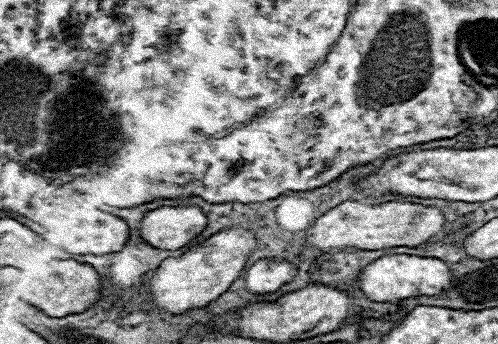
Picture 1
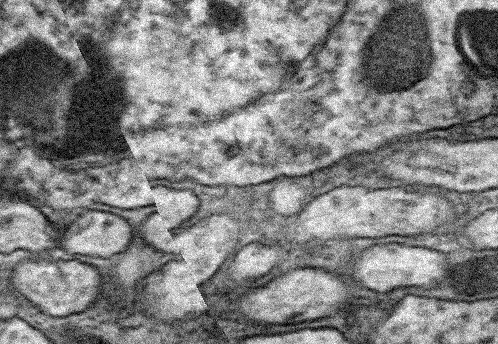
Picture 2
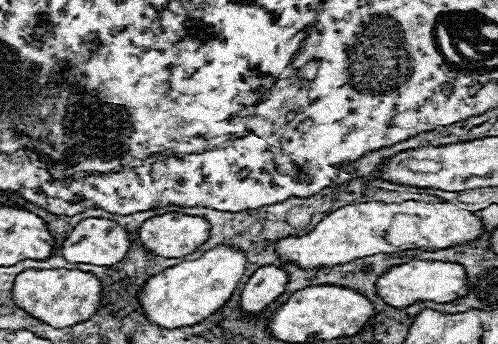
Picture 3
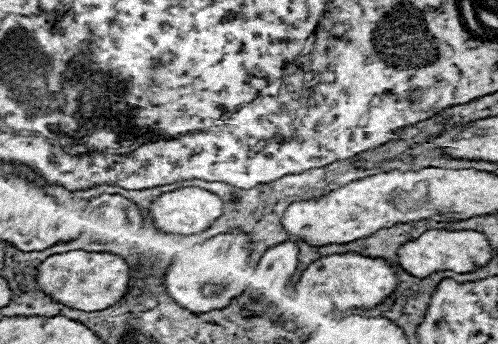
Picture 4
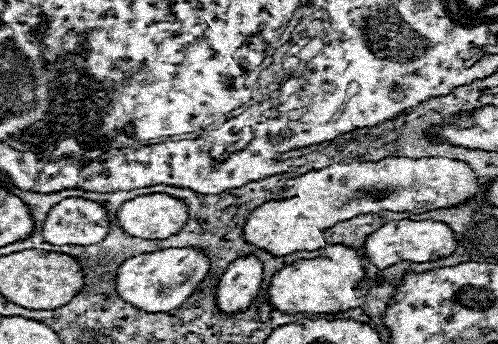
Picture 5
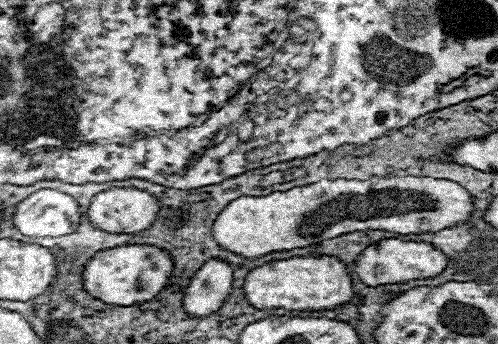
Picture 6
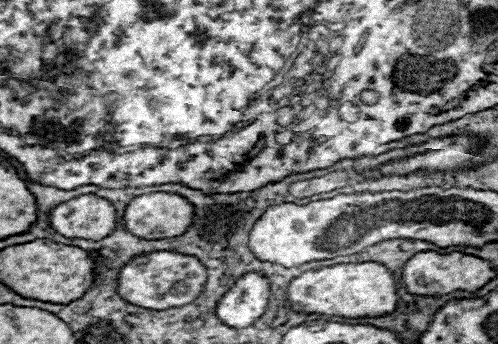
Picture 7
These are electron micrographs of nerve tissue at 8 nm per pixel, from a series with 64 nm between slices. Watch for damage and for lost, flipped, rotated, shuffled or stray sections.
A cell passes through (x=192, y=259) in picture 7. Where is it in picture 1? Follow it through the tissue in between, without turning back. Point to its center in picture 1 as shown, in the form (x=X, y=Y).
(x=205, y=272)

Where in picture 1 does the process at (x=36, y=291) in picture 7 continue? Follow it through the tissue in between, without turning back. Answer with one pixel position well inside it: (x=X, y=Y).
(x=71, y=288)

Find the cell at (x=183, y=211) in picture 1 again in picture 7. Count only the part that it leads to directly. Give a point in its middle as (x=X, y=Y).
(x=154, y=216)

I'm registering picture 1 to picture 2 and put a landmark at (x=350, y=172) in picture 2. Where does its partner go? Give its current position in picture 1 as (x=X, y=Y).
(x=355, y=185)

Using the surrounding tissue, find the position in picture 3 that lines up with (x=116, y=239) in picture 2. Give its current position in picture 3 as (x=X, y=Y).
(x=118, y=245)

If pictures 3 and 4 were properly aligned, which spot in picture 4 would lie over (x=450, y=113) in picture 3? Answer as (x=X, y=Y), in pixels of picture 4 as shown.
(x=471, y=87)

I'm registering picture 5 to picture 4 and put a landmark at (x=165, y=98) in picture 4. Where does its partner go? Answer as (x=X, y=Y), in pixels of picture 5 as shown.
(x=152, y=104)

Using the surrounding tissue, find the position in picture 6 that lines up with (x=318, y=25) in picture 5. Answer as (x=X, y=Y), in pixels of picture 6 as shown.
(x=309, y=41)

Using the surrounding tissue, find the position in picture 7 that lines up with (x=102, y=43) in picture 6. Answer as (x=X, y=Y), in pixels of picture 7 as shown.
(x=124, y=45)

